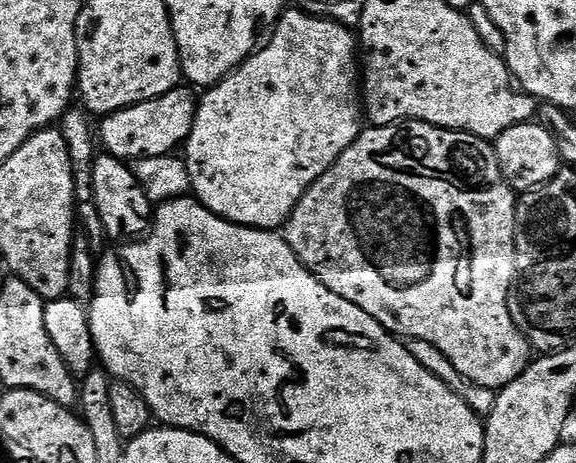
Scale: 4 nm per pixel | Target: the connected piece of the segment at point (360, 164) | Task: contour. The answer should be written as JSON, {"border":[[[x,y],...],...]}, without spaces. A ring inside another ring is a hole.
{"border":[[[408,120],[404,123],[396,125],[379,125],[376,127],[366,128],[355,139],[355,143],[351,143],[351,147],[347,147],[347,151],[343,151],[343,155],[339,155],[337,162],[324,173],[316,183],[310,187],[303,195],[303,199],[293,209],[293,213],[289,216],[288,221],[283,226],[283,236],[285,242],[295,251],[295,255],[302,261],[309,270],[331,291],[335,291],[335,295],[339,295],[343,299],[347,299],[351,303],[355,303],[355,307],[359,307],[363,311],[367,311],[367,315],[374,317],[380,325],[385,328],[388,333],[392,333],[401,339],[423,339],[427,343],[431,343],[431,347],[439,347],[439,351],[443,351],[443,355],[447,355],[447,359],[451,359],[451,364],[459,370],[462,375],[467,375],[467,379],[471,379],[471,383],[479,383],[479,387],[487,387],[488,389],[496,389],[498,391],[505,388],[515,379],[519,379],[523,375],[523,371],[529,366],[531,360],[531,346],[528,339],[519,331],[519,327],[511,319],[511,311],[509,310],[509,290],[513,287],[513,282],[517,276],[517,202],[518,194],[505,181],[503,171],[499,167],[499,159],[497,158],[496,148],[486,138],[476,137],[470,133],[458,133],[456,129],[438,129],[436,125],[427,125],[423,121]]]}

